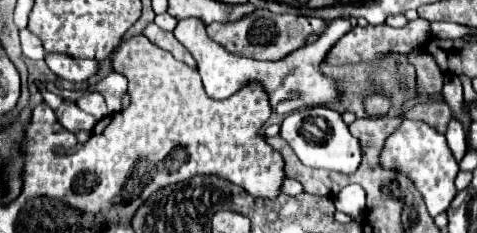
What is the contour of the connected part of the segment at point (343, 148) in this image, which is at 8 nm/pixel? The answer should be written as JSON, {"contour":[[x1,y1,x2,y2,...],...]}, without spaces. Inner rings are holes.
{"contour":[[311,106,289,114,281,124,281,138,293,148,297,158,309,168,323,168,323,170,351,174,357,170,363,158,361,142,355,136,351,136,347,124,341,120,341,114,327,106]]}

